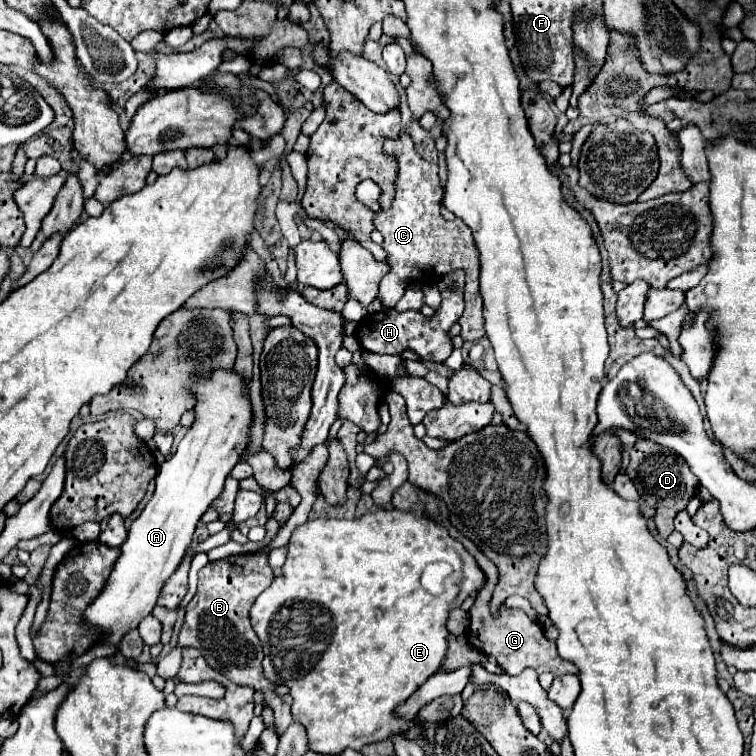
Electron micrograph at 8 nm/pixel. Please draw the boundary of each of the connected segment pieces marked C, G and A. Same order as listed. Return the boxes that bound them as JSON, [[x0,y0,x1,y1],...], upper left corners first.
[[373,130,485,342],[469,600,577,676],[85,368,253,646]]

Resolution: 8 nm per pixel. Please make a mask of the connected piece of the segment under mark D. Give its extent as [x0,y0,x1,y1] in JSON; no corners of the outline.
[627,440,699,538]

